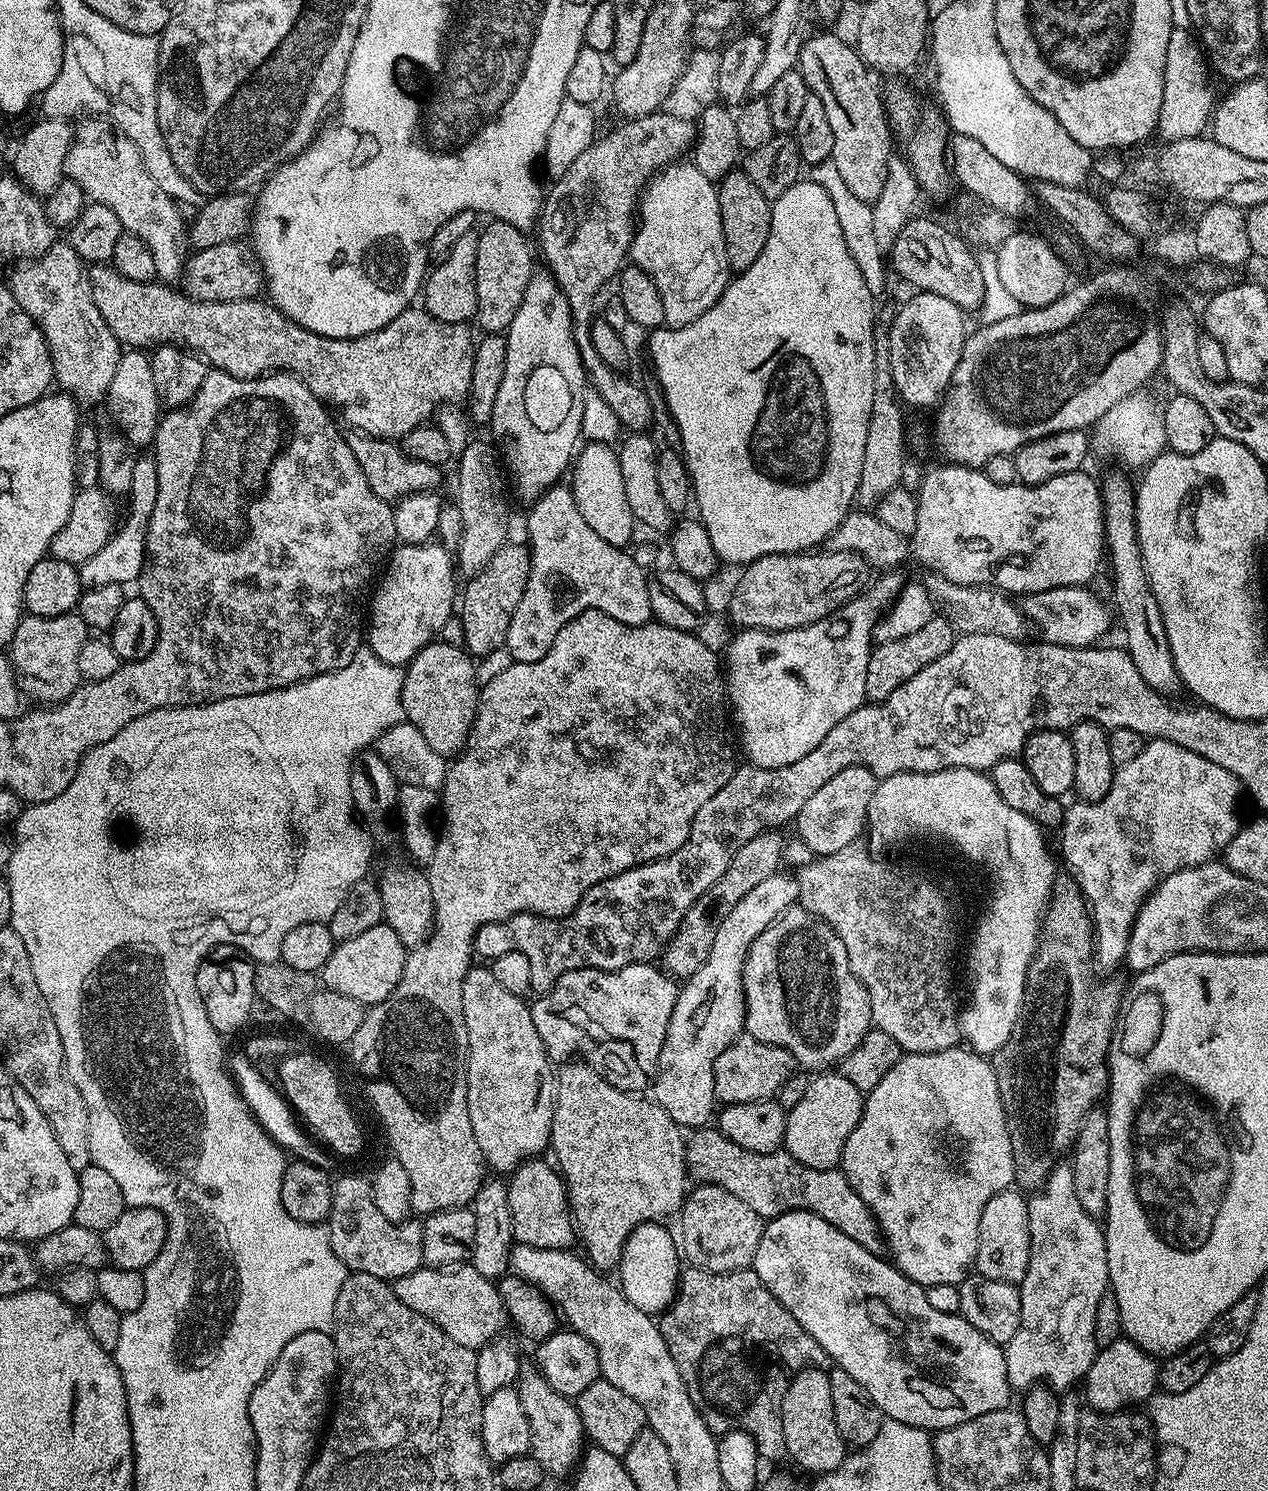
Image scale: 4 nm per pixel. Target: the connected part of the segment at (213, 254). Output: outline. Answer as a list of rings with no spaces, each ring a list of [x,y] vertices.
[[[239,239],[193,251],[186,262],[186,279],[183,284],[184,295],[189,296],[192,300],[200,300],[203,304],[230,302],[231,300],[254,300],[261,295],[266,284],[266,277],[264,269],[256,259],[251,243]]]

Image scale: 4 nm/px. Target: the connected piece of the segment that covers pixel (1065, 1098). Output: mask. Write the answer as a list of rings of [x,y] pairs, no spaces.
[[[1065,878],[1065,880],[1057,879],[1055,883],[1053,883],[1052,890],[1050,893],[1050,899],[1046,905],[1046,911],[1042,917],[1042,935],[1040,937],[1039,944],[1036,945],[1036,952],[1032,955],[1032,961],[1030,962],[1030,966],[1028,967],[1028,980],[1024,984],[1024,1004],[1020,1008],[1020,1020],[1016,1023],[1016,1028],[1012,1031],[1012,1037],[1006,1042],[1006,1046],[1002,1046],[994,1055],[991,1057],[992,1068],[996,1071],[996,1077],[998,1078],[998,1090],[1002,1094],[1002,1106],[1006,1110],[1006,1118],[1008,1119],[1008,1129],[1010,1130],[1010,1154],[1014,1154],[1014,1174],[1016,1175],[1016,1184],[1019,1185],[1021,1189],[1024,1190],[1036,1190],[1043,1185],[1044,1181],[1048,1179],[1049,1172],[1052,1171],[1053,1168],[1056,1167],[1058,1161],[1061,1159],[1060,1156],[1069,1151],[1073,1147],[1076,1138],[1076,1132],[1079,1130],[1080,1123],[1082,1122],[1082,1118],[1086,1113],[1092,1108],[1097,1107],[1105,1099],[1107,1090],[1108,1090],[1108,1047],[1110,1046],[1110,1042],[1112,1041],[1112,1030],[1116,1026],[1116,1021],[1118,1019],[1118,1013],[1122,1008],[1122,1000],[1120,1004],[1120,988],[1116,984],[1092,984],[1092,980],[1088,977],[1088,960],[1093,959],[1094,956],[1094,933],[1092,931],[1092,918],[1088,910],[1087,904],[1084,902],[1084,895],[1080,892],[1080,887],[1076,885],[1075,880],[1071,878]]]

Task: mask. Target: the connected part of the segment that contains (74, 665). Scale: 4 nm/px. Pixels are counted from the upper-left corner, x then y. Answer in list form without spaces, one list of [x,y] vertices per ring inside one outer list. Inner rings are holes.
[[[75,611],[67,612],[54,618],[25,615],[23,619],[21,619],[18,630],[14,634],[10,645],[12,669],[16,671],[21,689],[23,689],[31,699],[33,696],[34,699],[40,700],[36,702],[44,706],[58,704],[61,700],[70,698],[70,694],[74,694],[74,690],[79,688],[82,683],[82,677],[78,670],[78,654],[81,653],[82,646],[89,638],[90,629],[88,621]]]

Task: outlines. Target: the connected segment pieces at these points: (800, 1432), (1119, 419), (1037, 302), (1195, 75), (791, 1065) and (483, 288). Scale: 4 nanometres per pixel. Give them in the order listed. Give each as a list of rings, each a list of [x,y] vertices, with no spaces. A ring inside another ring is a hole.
[[[809,1366],[795,1373],[788,1384],[786,1398],[782,1398],[782,1434],[786,1434],[786,1450],[790,1460],[812,1474],[823,1474],[838,1470],[846,1455],[842,1434],[838,1434],[838,1422],[834,1422],[834,1402],[830,1398],[830,1378],[825,1369]]]
[[[1141,390],[1134,395],[1127,396],[1122,402],[1115,403],[1093,425],[1090,444],[1093,451],[1108,454],[1128,466],[1145,467],[1154,457],[1160,455],[1167,444],[1165,442],[1164,419],[1159,405]]]
[[[1018,230],[1010,238],[1002,241],[995,252],[998,256],[998,273],[1003,285],[1014,294],[1014,298],[1025,309],[1046,306],[1057,300],[1066,290],[1069,283],[1068,268],[1064,265],[1063,258],[1042,237]]]
[[[1173,27],[1170,43],[1166,45],[1162,110],[1158,110],[1156,123],[1156,132],[1161,136],[1161,141],[1194,138],[1209,127],[1214,115],[1211,79],[1213,80],[1210,75],[1210,65],[1199,39],[1188,28]]]
[[[741,1034],[736,1037],[733,1044],[726,1046],[726,1050],[722,1050],[722,1054],[718,1054],[718,1062],[714,1062],[714,1094],[721,1105],[770,1100],[775,1097],[782,1082],[786,1082],[786,1078],[792,1075],[796,1067],[796,1059],[784,1048],[766,1042],[758,1042],[758,1038]]]
[[[492,220],[478,232],[478,262],[474,262],[474,290],[476,291],[475,323],[480,323],[484,334],[507,333],[518,306],[522,306],[522,294],[530,282],[534,265],[534,248],[523,231],[501,220]]]

